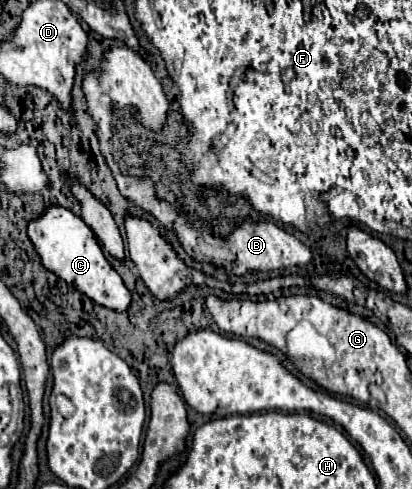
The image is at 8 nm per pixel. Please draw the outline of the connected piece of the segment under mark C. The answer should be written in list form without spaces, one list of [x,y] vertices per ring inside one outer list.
[[[45,206],[39,218],[29,220],[27,224],[27,236],[31,244],[35,246],[35,252],[41,258],[41,264],[57,274],[61,280],[65,280],[69,286],[79,290],[81,294],[89,296],[101,306],[113,308],[113,310],[127,310],[131,302],[131,292],[125,288],[121,276],[113,270],[113,266],[107,262],[101,242],[97,242],[97,236],[93,234],[91,226],[83,222],[81,216],[73,214],[71,210],[63,206]]]

